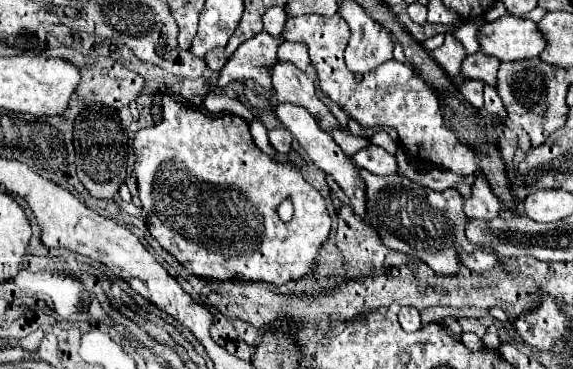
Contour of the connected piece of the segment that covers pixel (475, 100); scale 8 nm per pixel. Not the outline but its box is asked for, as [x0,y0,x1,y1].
[461,79,485,109]

